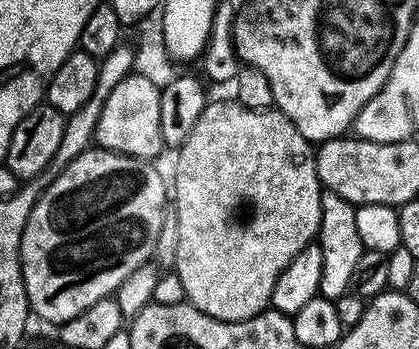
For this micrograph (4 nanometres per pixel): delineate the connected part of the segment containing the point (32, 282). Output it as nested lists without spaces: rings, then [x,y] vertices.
[[[89,149],[83,151],[70,165],[60,168],[60,174],[53,179],[49,187],[44,188],[40,199],[34,205],[30,217],[24,226],[22,241],[20,242],[20,268],[24,274],[24,288],[28,294],[28,306],[31,314],[40,319],[45,319],[48,323],[59,325],[69,323],[74,317],[86,313],[90,305],[98,301],[115,296],[117,289],[134,273],[134,269],[145,266],[155,256],[158,245],[158,232],[162,229],[162,217],[170,203],[170,187],[164,184],[164,179],[160,176],[160,171],[156,168],[155,162],[147,159],[136,159],[132,155],[123,155],[117,151],[106,151],[103,149]]]

